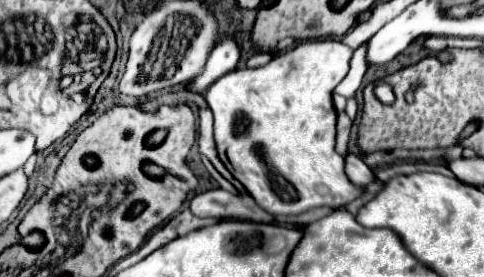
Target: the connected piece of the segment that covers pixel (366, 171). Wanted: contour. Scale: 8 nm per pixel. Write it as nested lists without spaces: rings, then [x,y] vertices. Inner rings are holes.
[[[353,153],[345,155],[345,171],[347,171],[347,177],[351,181],[355,181],[357,185],[369,185],[375,181],[373,171],[361,161],[361,157],[357,157]]]

